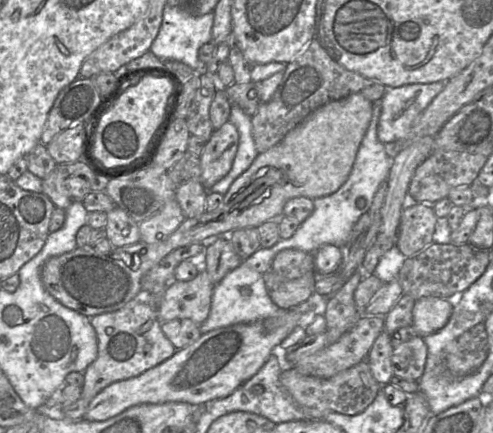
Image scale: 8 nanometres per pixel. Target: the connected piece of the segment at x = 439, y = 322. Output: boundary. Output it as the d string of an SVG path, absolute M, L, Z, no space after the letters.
M422 297L415 301L413 326L423 338L441 330L453 313L453 304L448 299Z

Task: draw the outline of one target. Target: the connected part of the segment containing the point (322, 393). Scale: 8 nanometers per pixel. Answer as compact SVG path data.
M363 360L328 379L303 375L291 367L282 371L280 381L300 407L346 415L362 413L372 404L382 387L372 375L367 360Z

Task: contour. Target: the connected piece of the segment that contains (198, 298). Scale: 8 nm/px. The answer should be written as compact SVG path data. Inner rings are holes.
M203 268L192 280L172 280L160 297L158 317L162 322L188 318L201 325L210 314L213 290L214 285Z

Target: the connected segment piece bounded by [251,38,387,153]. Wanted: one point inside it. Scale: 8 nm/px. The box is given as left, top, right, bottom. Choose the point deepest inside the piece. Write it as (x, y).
(313, 78)

